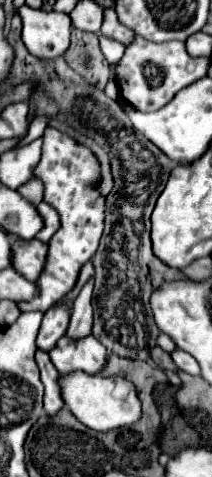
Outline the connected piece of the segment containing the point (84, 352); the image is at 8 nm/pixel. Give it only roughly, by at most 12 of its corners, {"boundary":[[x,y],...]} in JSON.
{"boundary":[[62,338],[52,350],[60,374],[100,374],[108,350],[94,338]]}

